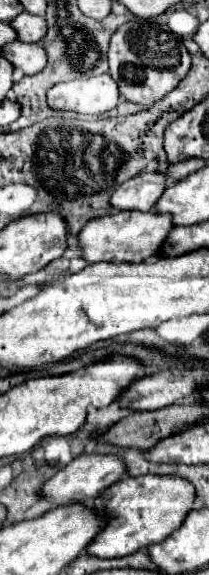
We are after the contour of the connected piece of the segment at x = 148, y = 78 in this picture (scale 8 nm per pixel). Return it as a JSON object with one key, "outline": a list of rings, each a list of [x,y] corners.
{"outline":[[[136,19],[122,25],[112,35],[108,51],[110,75],[112,79],[116,79],[120,93],[124,95],[124,99],[144,107],[150,107],[178,87],[178,83],[190,71],[190,59],[192,57],[182,39],[156,19]]]}

